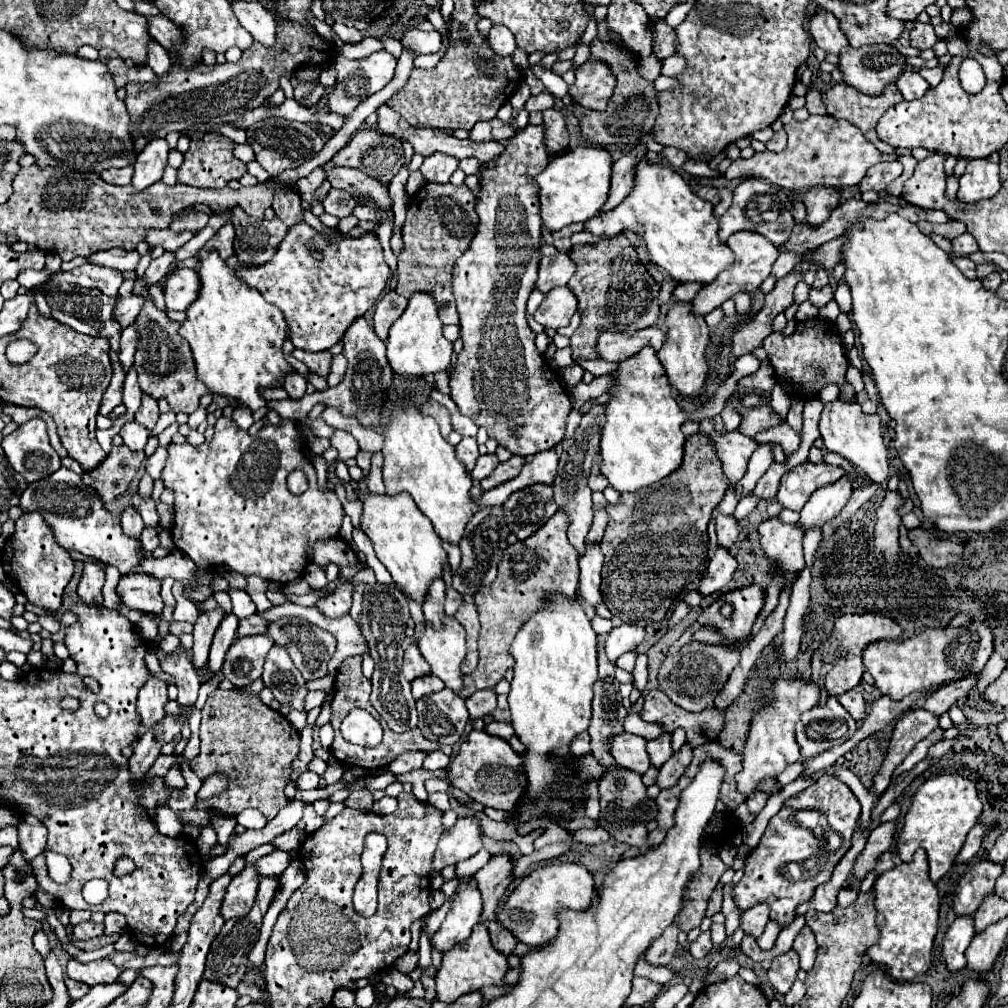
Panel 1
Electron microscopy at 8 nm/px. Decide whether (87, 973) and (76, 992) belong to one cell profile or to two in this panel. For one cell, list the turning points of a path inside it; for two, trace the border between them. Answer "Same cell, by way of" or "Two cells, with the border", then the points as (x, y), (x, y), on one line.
Two cells, with the border (65, 975), (68, 975), (68, 978), (77, 980), (78, 982), (83, 982), (84, 984), (87, 984), (90, 987)

